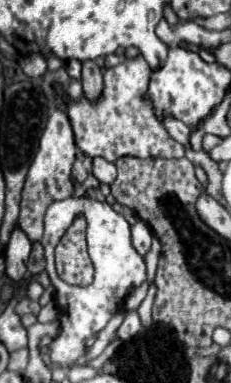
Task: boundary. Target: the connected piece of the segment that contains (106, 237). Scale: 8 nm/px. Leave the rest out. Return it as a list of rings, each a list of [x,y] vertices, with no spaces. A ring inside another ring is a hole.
[[[69,197],[49,205],[45,213],[45,235],[41,245],[47,257],[49,279],[57,289],[55,301],[57,301],[59,321],[61,321],[61,331],[51,343],[51,361],[59,363],[61,367],[71,367],[81,355],[85,355],[85,341],[93,339],[109,323],[109,319],[123,307],[123,301],[129,295],[129,291],[145,283],[147,279],[145,261],[131,245],[129,223],[125,221],[125,217],[115,213],[109,203],[101,203],[87,197],[81,199]],[[79,213],[83,213],[87,219],[87,247],[89,247],[89,257],[95,265],[95,281],[87,287],[69,285],[63,279],[59,279],[53,263],[55,245],[59,243],[59,239],[65,235],[67,227]]]

